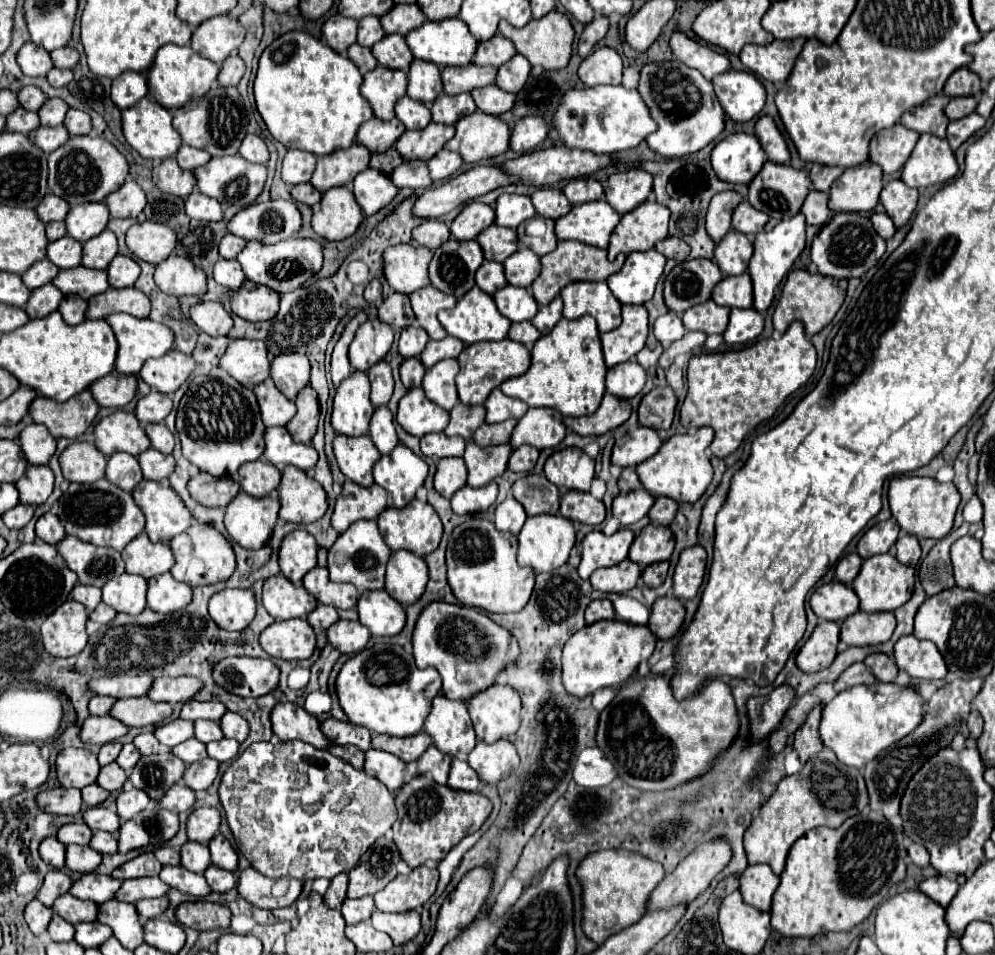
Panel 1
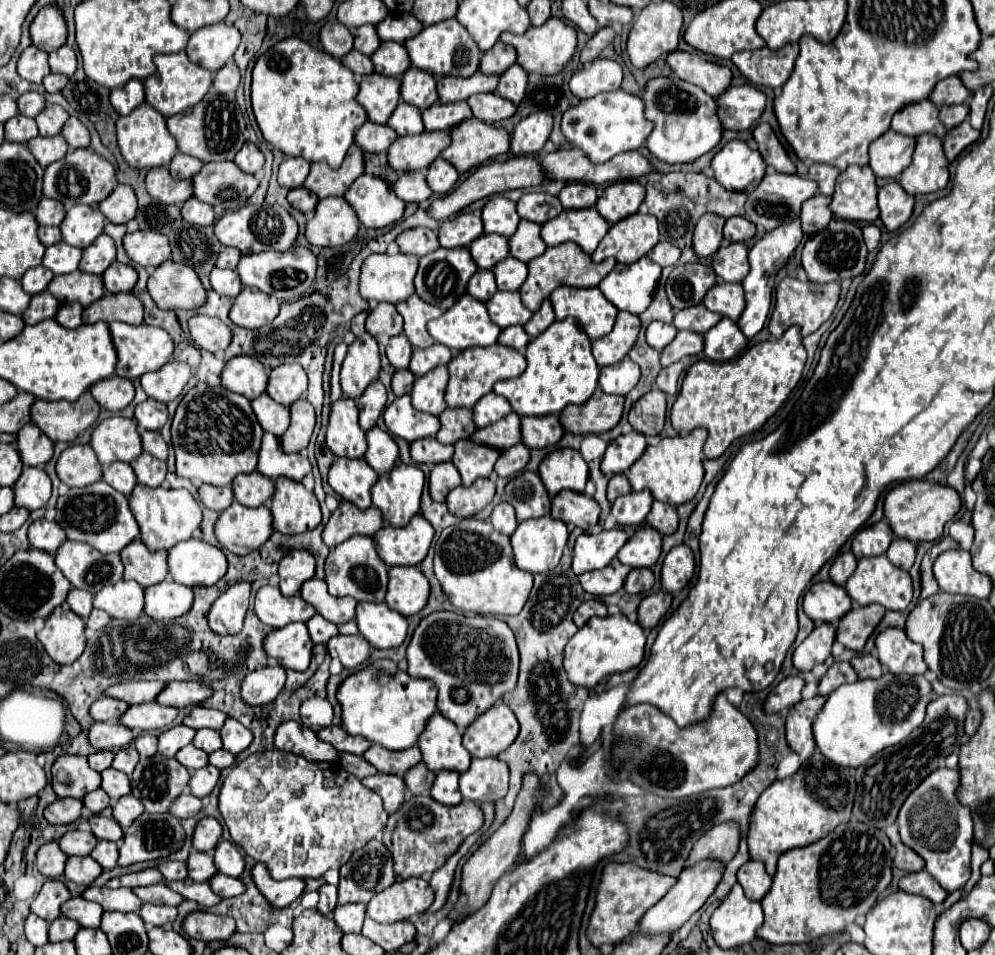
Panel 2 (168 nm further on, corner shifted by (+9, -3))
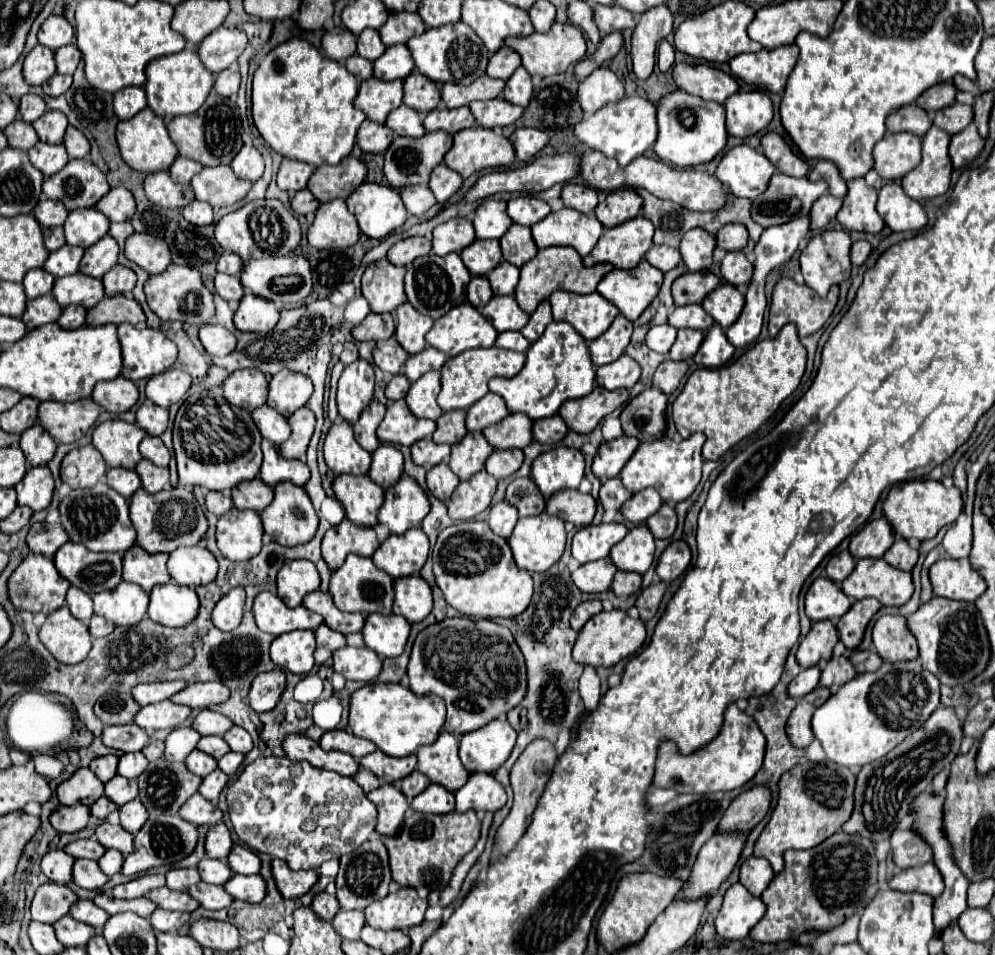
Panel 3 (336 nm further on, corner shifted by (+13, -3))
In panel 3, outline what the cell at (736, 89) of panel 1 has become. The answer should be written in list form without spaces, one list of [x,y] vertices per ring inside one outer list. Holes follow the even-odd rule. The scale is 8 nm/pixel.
[[[737,91],[725,101],[727,131],[735,137],[749,137],[765,129],[773,117],[771,99],[761,91]]]

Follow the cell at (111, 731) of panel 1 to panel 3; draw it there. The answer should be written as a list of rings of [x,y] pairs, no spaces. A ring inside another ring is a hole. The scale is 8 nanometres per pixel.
[[[129,723],[129,725],[103,727],[101,739],[103,739],[105,747],[129,753],[129,751],[141,751],[145,747],[145,743],[149,741],[149,735],[135,723]]]

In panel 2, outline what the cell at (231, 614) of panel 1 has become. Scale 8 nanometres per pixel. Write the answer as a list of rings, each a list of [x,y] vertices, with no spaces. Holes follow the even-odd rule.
[[[235,583],[213,603],[209,611],[209,627],[217,635],[233,635],[243,627],[243,619],[249,605],[249,583]]]

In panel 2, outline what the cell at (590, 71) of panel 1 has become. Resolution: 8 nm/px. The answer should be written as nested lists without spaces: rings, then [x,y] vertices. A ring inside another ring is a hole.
[[[597,59],[589,67],[577,71],[571,81],[571,93],[579,99],[589,99],[597,93],[617,91],[623,81],[623,69],[617,61],[611,59]]]

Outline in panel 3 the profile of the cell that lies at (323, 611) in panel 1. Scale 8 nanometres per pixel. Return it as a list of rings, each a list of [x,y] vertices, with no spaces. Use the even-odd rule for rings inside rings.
[[[321,623],[313,633],[315,633],[317,647],[323,647],[327,651],[335,651],[335,649],[341,649],[341,645],[345,645],[345,637],[341,633],[329,629],[325,623]]]

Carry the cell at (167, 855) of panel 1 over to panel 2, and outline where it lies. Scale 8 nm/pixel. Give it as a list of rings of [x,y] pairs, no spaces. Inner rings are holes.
[[[161,861],[159,871],[163,873],[163,877],[167,881],[183,881],[183,879],[187,879],[187,867],[185,867],[185,863],[179,863],[179,861]]]

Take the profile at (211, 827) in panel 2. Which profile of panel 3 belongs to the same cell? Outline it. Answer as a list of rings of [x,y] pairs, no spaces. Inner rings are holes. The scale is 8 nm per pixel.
[[[223,823],[211,825],[205,837],[205,853],[211,859],[225,859],[229,855],[229,847],[233,845],[229,829]]]

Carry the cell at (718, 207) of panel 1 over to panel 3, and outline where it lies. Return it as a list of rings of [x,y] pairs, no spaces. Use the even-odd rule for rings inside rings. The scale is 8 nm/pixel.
[[[695,227],[691,231],[687,231],[681,239],[679,251],[683,255],[685,265],[689,267],[689,271],[703,271],[711,265],[713,261],[713,249],[715,249],[715,235],[711,235],[709,231]]]

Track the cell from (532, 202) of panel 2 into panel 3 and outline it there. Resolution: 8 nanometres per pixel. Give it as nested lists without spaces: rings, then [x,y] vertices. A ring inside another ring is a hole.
[[[521,195],[507,203],[507,213],[515,223],[535,225],[537,221],[545,219],[551,213],[551,207],[547,201],[535,195]]]

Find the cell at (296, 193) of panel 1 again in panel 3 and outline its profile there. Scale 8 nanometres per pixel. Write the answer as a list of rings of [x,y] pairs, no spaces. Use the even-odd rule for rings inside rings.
[[[303,189],[303,191],[297,191],[291,199],[291,207],[295,213],[299,215],[307,215],[307,213],[313,213],[317,207],[319,207],[319,201],[313,197],[311,191]]]

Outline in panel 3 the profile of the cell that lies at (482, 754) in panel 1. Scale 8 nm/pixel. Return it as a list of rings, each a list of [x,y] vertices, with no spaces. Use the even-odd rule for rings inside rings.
[[[475,771],[467,783],[455,791],[455,799],[457,811],[497,811],[505,805],[505,789],[491,773]]]

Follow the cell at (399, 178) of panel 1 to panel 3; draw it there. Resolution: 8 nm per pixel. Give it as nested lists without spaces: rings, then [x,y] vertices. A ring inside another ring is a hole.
[[[409,185],[409,187],[403,187],[399,193],[411,215],[421,217],[427,209],[431,209],[437,203],[427,185]]]

